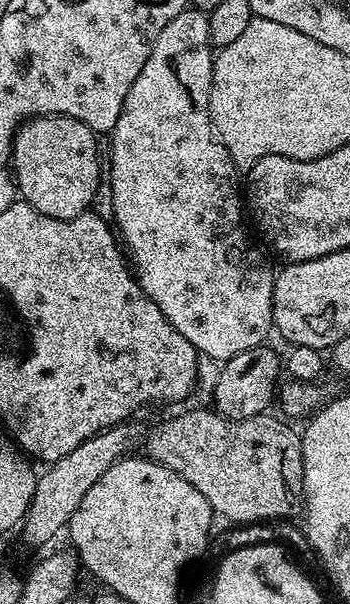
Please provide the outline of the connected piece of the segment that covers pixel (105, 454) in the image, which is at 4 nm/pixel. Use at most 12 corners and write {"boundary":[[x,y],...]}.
{"boundary":[[115,424],[38,473],[31,544],[68,527],[89,486],[141,440]]}

